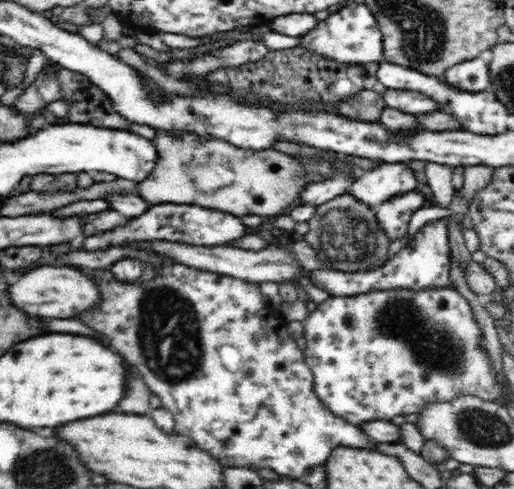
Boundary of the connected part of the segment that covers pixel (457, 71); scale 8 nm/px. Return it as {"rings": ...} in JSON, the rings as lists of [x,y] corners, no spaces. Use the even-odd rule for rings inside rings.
{"rings":[[[475,57],[447,69],[443,77],[454,88],[468,92],[483,92],[490,86],[489,64],[480,57]]]}

